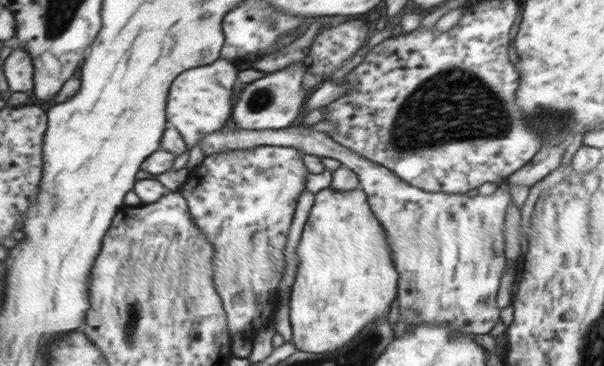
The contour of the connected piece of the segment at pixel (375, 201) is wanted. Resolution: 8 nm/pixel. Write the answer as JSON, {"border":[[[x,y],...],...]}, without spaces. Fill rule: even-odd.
{"border":[[[230,121],[219,130],[206,134],[198,144],[201,145],[202,152],[208,155],[252,149],[261,145],[279,145],[300,149],[303,154],[339,160],[343,166],[353,170],[353,173],[358,176],[359,188],[365,192],[370,209],[385,230],[394,265],[399,273],[396,299],[399,302],[400,318],[403,322],[410,325],[424,322],[447,324],[453,333],[465,332],[466,334],[487,334],[499,322],[501,310],[497,307],[496,296],[504,271],[501,266],[505,266],[505,260],[501,264],[501,258],[497,258],[497,236],[499,234],[503,236],[505,212],[509,202],[513,200],[513,195],[505,191],[503,186],[497,186],[495,193],[491,196],[480,196],[476,191],[470,194],[426,192],[405,183],[386,167],[341,146],[329,134],[313,131],[311,127],[302,125],[279,130],[247,130],[245,132]]]}

